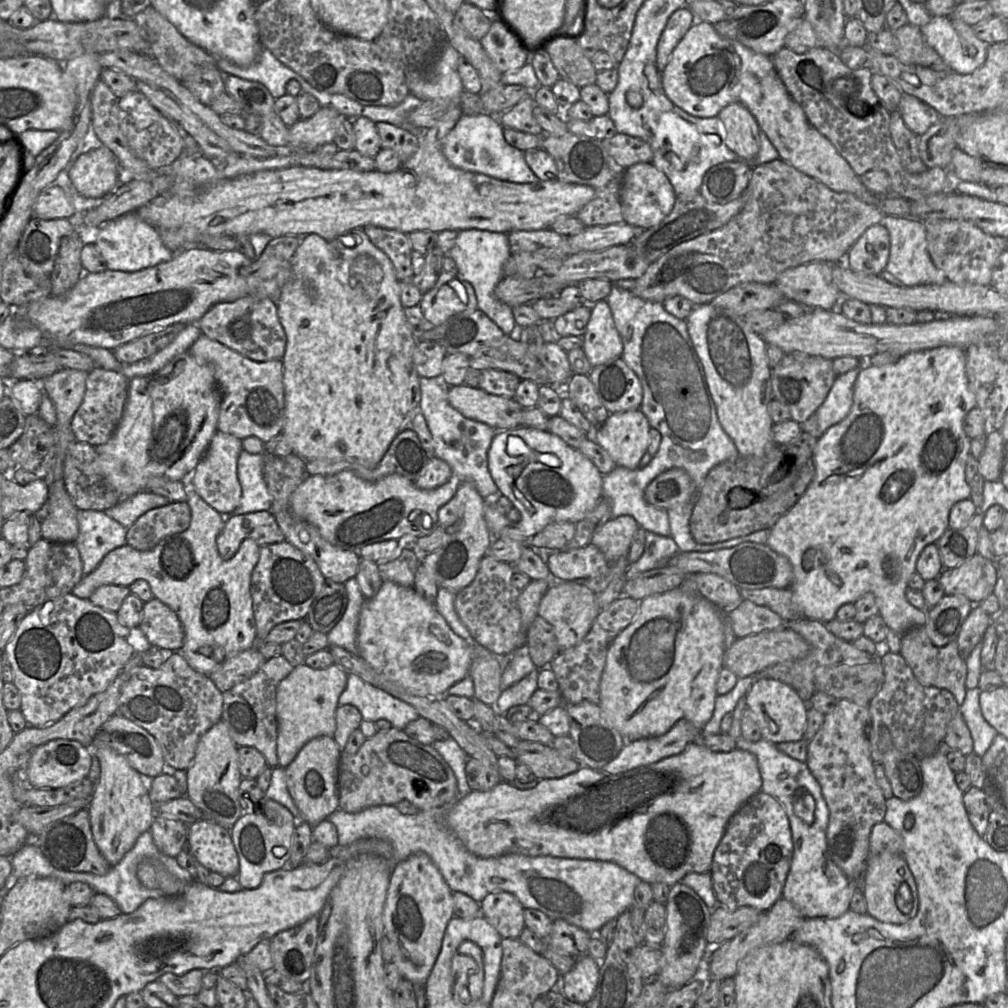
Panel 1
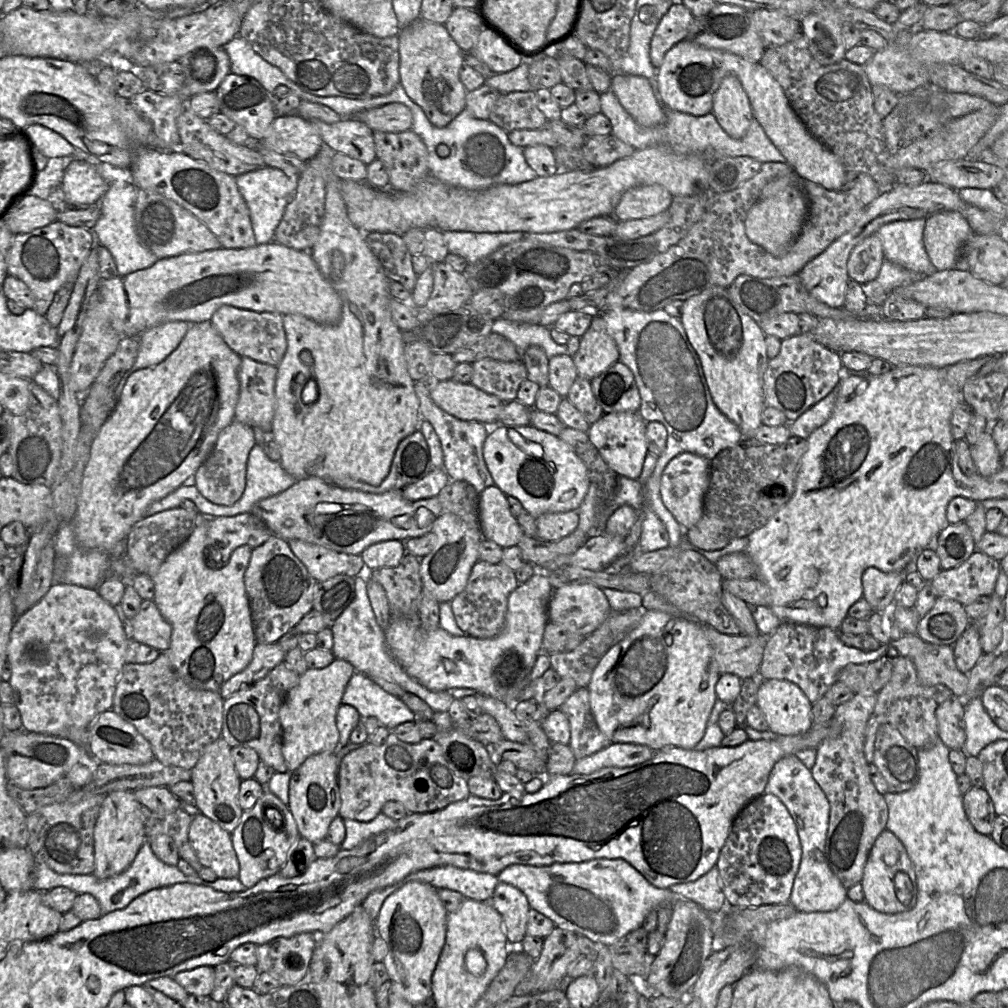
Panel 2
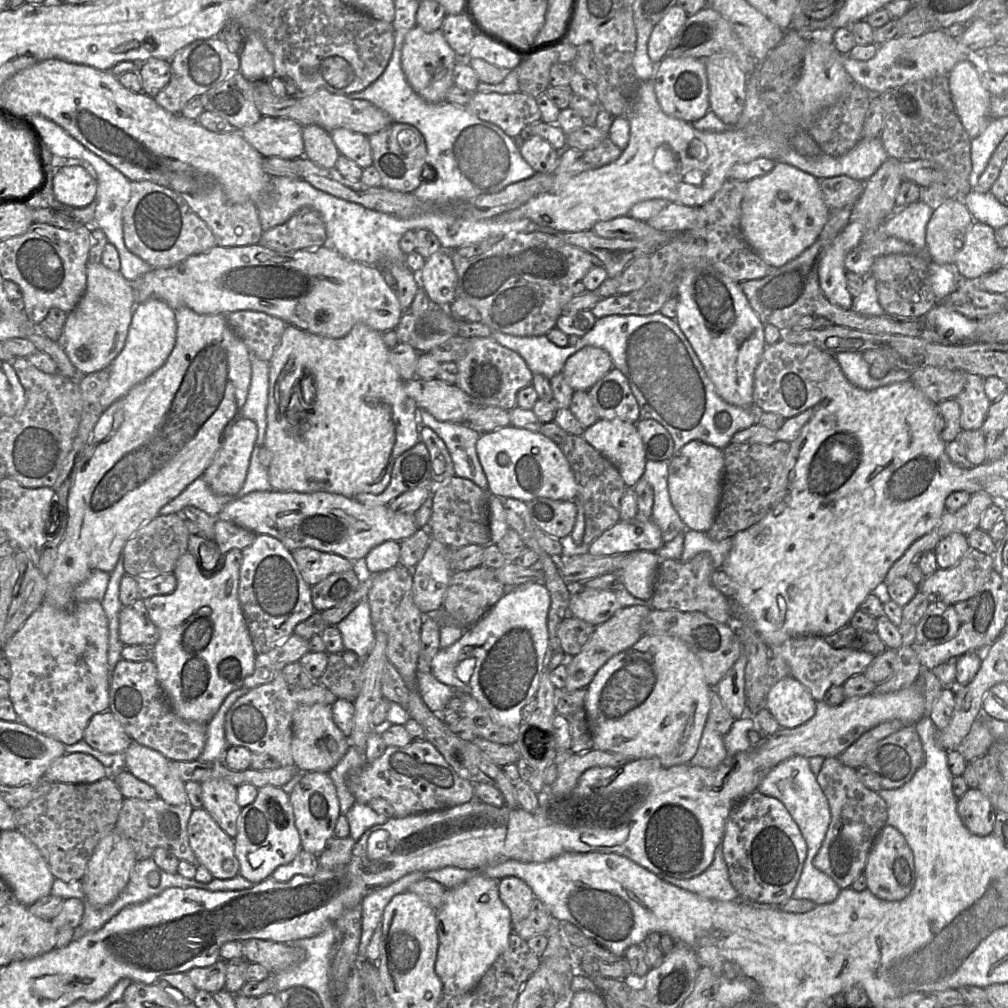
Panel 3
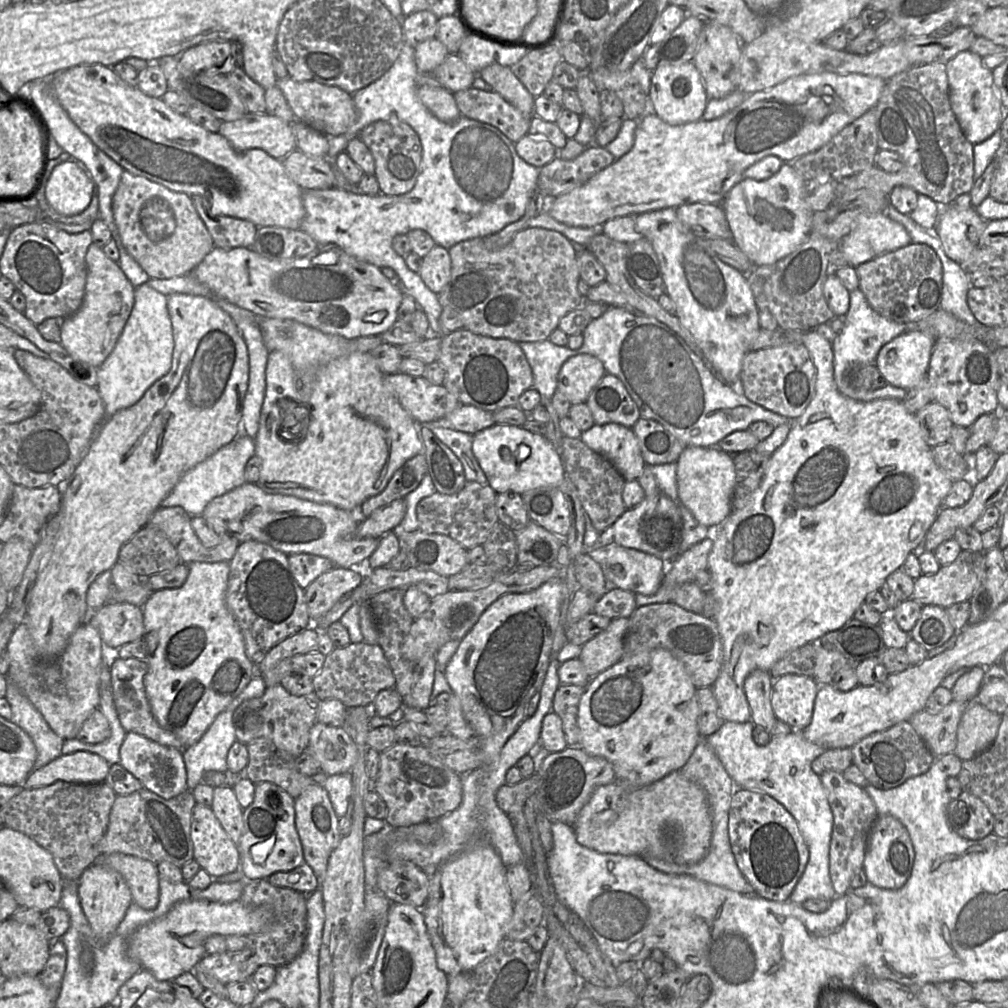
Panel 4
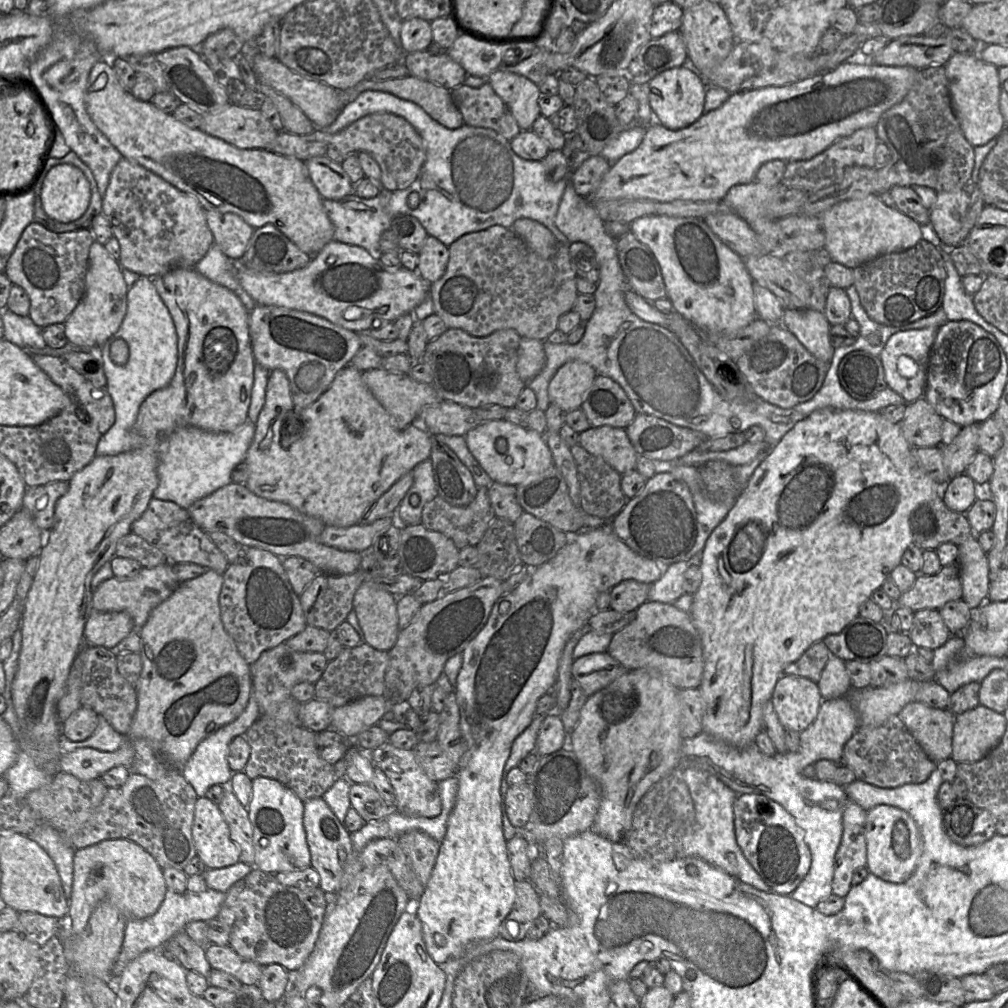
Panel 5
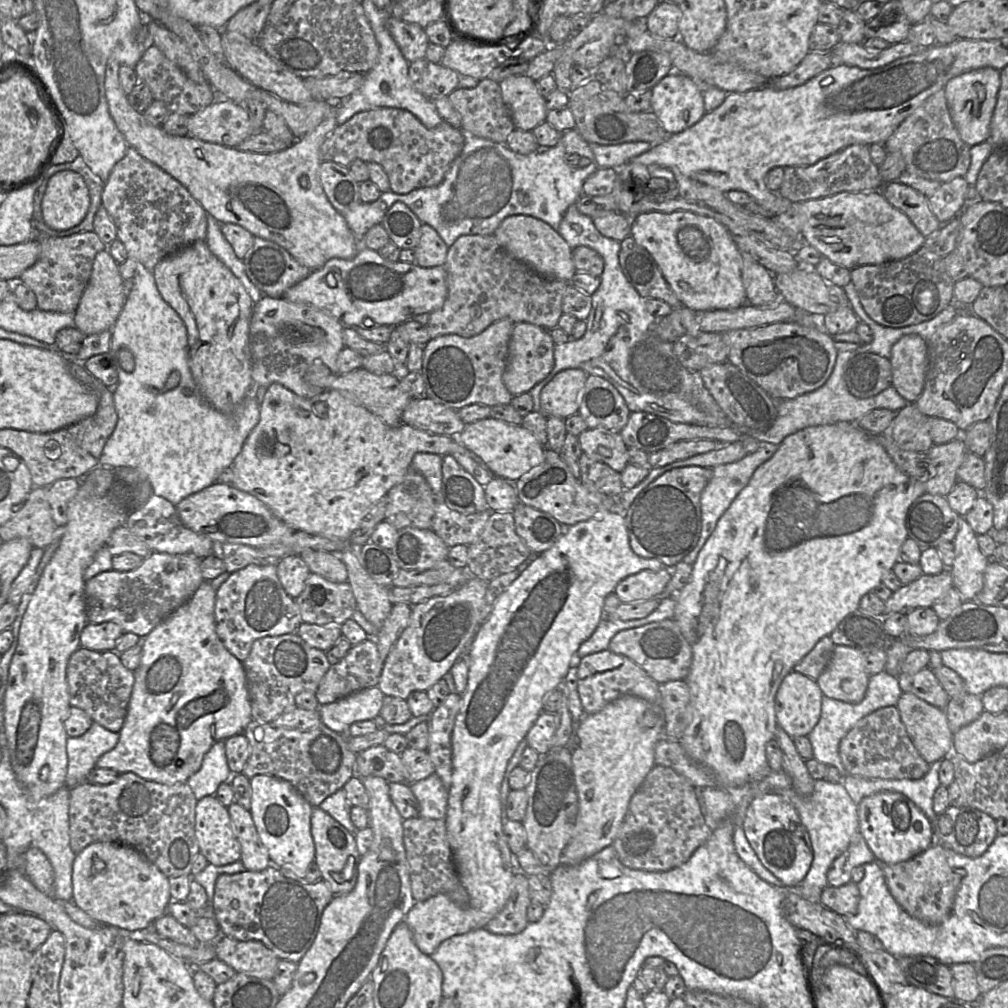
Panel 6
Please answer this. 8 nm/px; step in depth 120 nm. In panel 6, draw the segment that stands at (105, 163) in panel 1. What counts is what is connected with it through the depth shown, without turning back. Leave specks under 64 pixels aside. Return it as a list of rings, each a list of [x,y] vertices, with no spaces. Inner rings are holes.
[[[64,170],[49,178],[41,203],[43,219],[49,228],[62,231],[79,225],[89,205],[88,188],[80,174]]]

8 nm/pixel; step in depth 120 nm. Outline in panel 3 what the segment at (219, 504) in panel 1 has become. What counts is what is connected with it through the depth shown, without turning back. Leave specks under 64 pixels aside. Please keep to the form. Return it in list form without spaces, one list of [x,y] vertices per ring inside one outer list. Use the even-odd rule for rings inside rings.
[[[242,416],[230,427],[221,448],[202,474],[213,493],[236,495],[240,491],[256,438],[256,424]]]

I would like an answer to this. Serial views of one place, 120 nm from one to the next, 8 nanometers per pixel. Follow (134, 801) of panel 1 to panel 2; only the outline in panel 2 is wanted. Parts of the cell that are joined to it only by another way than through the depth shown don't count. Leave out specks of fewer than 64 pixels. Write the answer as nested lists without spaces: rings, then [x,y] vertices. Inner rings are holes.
[[[113,791],[106,795],[94,827],[94,871],[98,879],[106,879],[125,871],[146,841],[146,810],[133,791]]]

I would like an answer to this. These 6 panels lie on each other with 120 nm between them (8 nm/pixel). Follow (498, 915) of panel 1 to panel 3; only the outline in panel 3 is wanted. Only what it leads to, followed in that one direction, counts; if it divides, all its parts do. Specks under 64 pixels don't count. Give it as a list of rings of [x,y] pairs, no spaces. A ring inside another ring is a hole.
[[[510,876],[498,881],[499,897],[511,913],[513,927],[528,916],[534,894],[522,879]]]

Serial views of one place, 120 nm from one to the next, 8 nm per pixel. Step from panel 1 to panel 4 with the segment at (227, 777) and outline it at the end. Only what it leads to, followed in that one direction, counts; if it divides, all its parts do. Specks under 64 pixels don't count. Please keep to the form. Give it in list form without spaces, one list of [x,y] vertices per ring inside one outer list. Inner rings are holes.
[[[215,787],[211,809],[227,835],[238,845],[244,826],[244,809],[240,806],[233,788]]]

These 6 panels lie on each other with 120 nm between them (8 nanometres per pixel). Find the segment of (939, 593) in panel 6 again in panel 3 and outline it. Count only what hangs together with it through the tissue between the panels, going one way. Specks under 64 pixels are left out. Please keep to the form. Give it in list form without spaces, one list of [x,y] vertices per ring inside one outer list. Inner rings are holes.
[[[970,550],[954,566],[924,577],[918,590],[930,602],[954,605],[974,597],[994,570],[991,555]]]

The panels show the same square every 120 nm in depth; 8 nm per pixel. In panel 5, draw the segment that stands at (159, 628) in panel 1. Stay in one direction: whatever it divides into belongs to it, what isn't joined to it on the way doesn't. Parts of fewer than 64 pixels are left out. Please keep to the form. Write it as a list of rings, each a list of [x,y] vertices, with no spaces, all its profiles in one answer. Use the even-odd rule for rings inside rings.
[[[93,610],[84,627],[84,642],[86,645],[114,649],[134,631],[133,619],[127,612]]]

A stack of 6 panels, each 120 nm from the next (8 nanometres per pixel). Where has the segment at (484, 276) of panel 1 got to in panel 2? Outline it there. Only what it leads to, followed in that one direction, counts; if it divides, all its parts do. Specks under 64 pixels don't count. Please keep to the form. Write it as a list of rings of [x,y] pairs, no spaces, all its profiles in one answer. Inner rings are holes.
[[[444,231],[443,238],[449,253],[462,256],[468,264],[473,264],[493,253],[501,246],[518,241],[523,232],[469,232]]]

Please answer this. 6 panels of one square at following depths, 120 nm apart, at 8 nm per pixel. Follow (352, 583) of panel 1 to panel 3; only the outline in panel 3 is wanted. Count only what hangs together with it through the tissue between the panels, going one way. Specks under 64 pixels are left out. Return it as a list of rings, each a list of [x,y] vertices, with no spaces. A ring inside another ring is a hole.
[[[363,599],[336,627],[339,629],[344,649],[365,658],[375,643],[368,599]],[[417,672],[417,689],[427,707],[443,721],[442,711],[455,696],[455,689],[441,683],[431,672]]]

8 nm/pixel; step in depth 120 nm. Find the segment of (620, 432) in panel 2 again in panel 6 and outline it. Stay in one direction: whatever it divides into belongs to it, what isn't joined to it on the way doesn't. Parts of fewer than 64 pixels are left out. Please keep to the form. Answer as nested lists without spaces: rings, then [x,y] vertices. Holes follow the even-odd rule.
[[[588,428],[580,433],[578,441],[584,454],[618,473],[629,464],[628,447],[619,432]]]

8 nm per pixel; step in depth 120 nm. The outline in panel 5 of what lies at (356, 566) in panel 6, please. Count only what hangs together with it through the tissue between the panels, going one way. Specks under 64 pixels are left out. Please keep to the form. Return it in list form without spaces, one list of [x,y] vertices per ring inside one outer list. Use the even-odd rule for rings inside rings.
[[[366,578],[355,593],[353,609],[371,647],[390,651],[399,636],[398,597]]]

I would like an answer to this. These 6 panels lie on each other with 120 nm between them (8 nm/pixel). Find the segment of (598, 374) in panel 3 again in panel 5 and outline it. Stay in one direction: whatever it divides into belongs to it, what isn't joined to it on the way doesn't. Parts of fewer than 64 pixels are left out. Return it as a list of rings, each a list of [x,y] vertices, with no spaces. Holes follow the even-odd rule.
[[[566,362],[550,380],[550,404],[557,405],[566,413],[581,408],[597,375],[595,369],[585,362]]]

